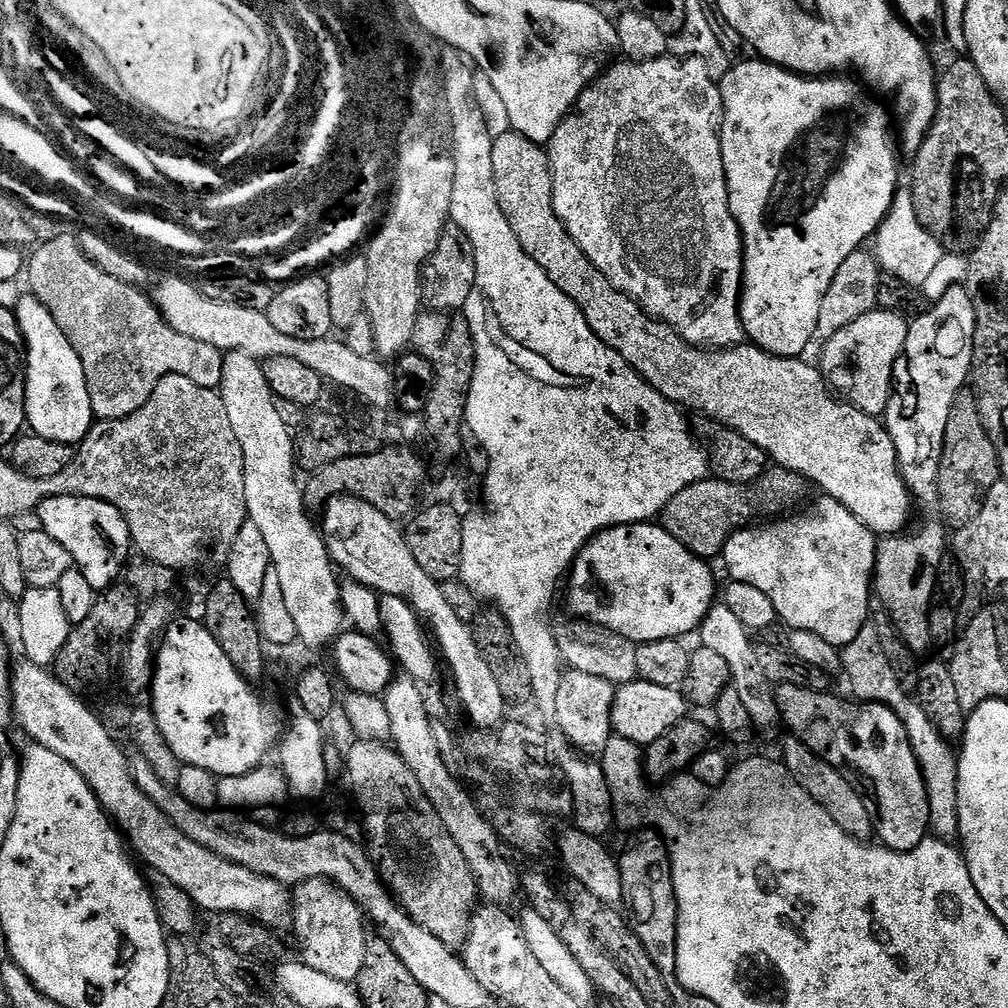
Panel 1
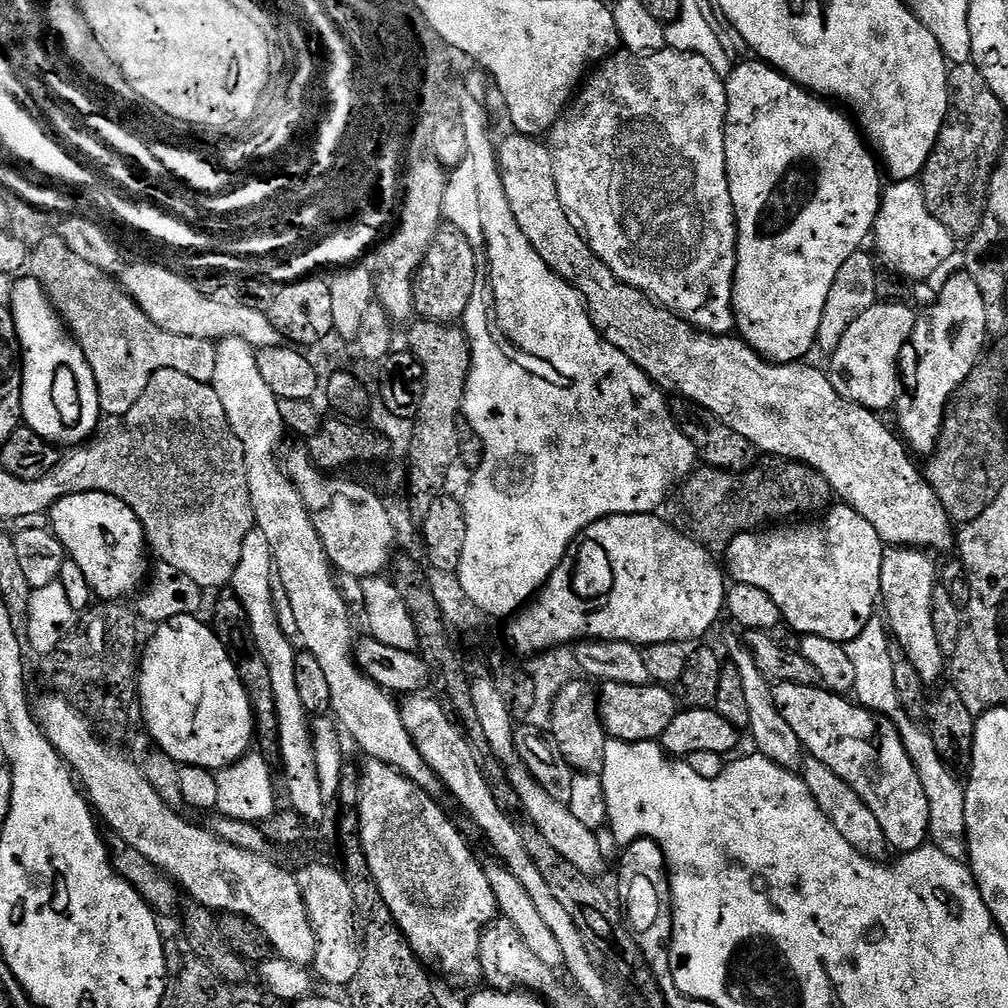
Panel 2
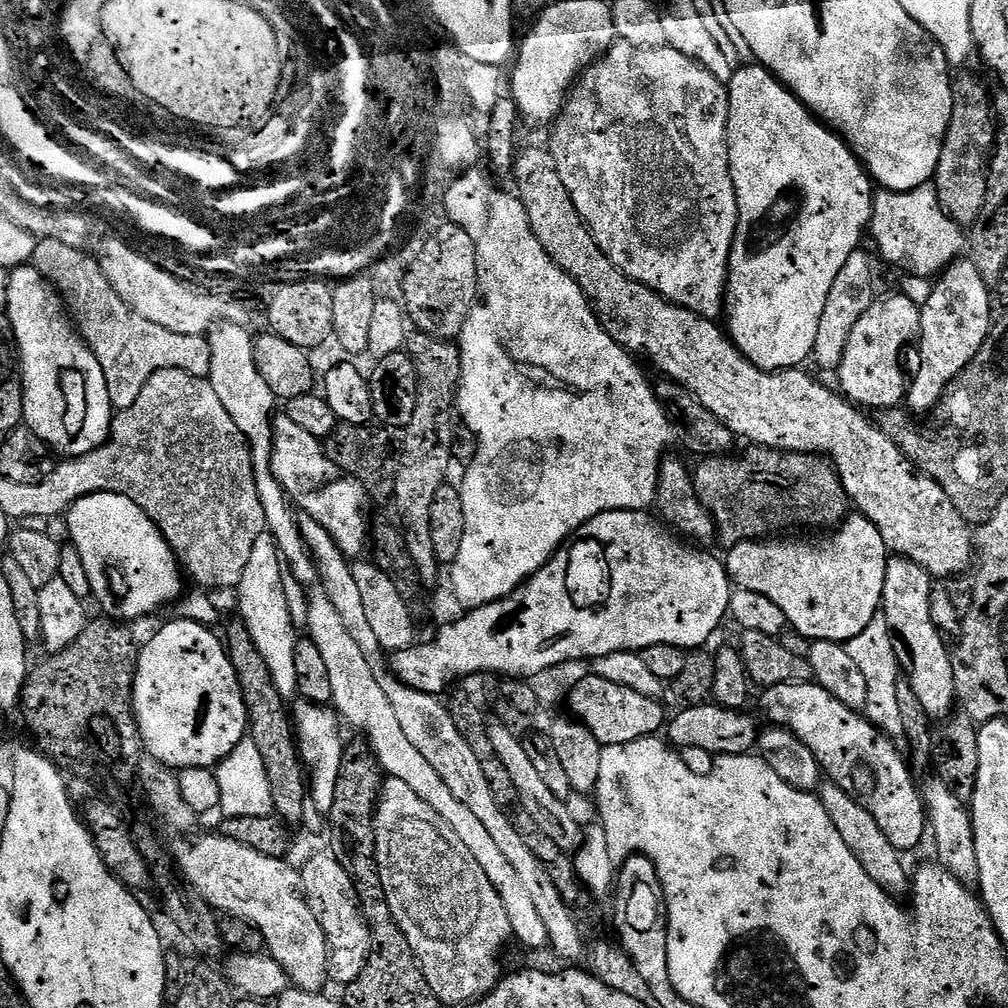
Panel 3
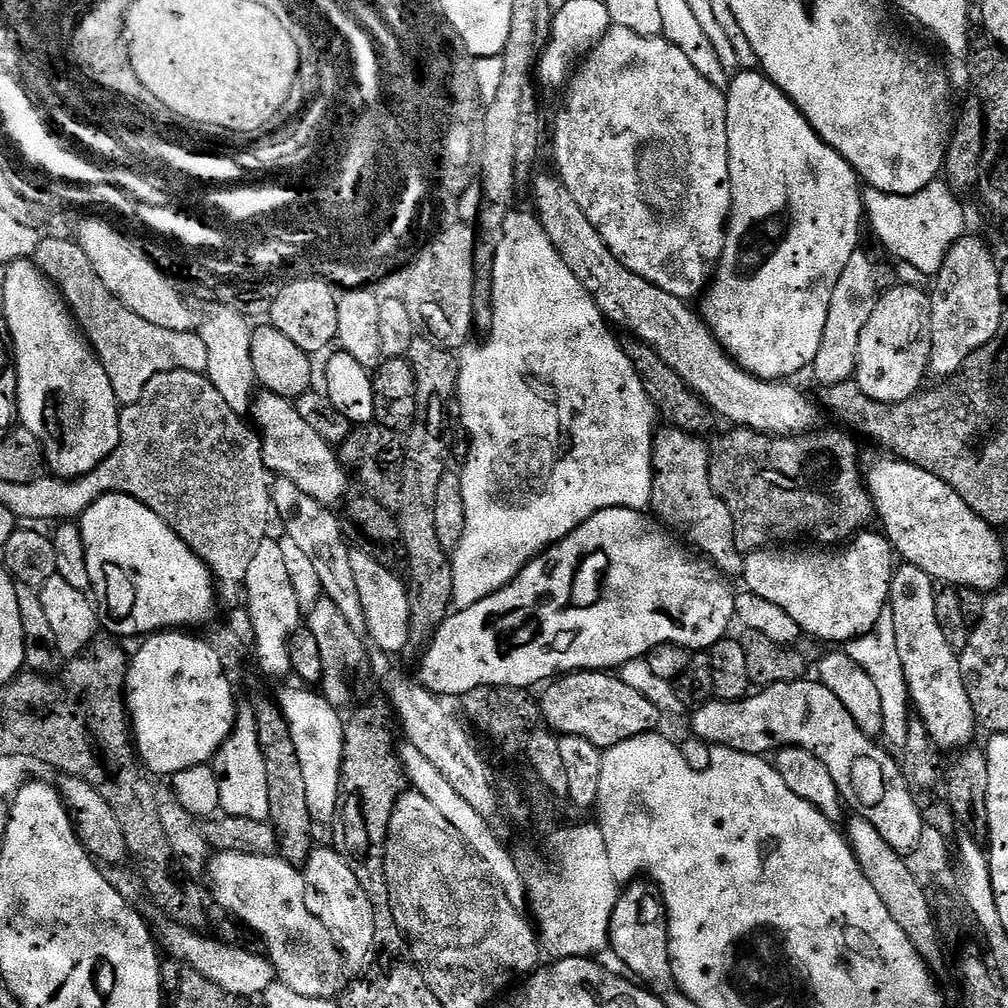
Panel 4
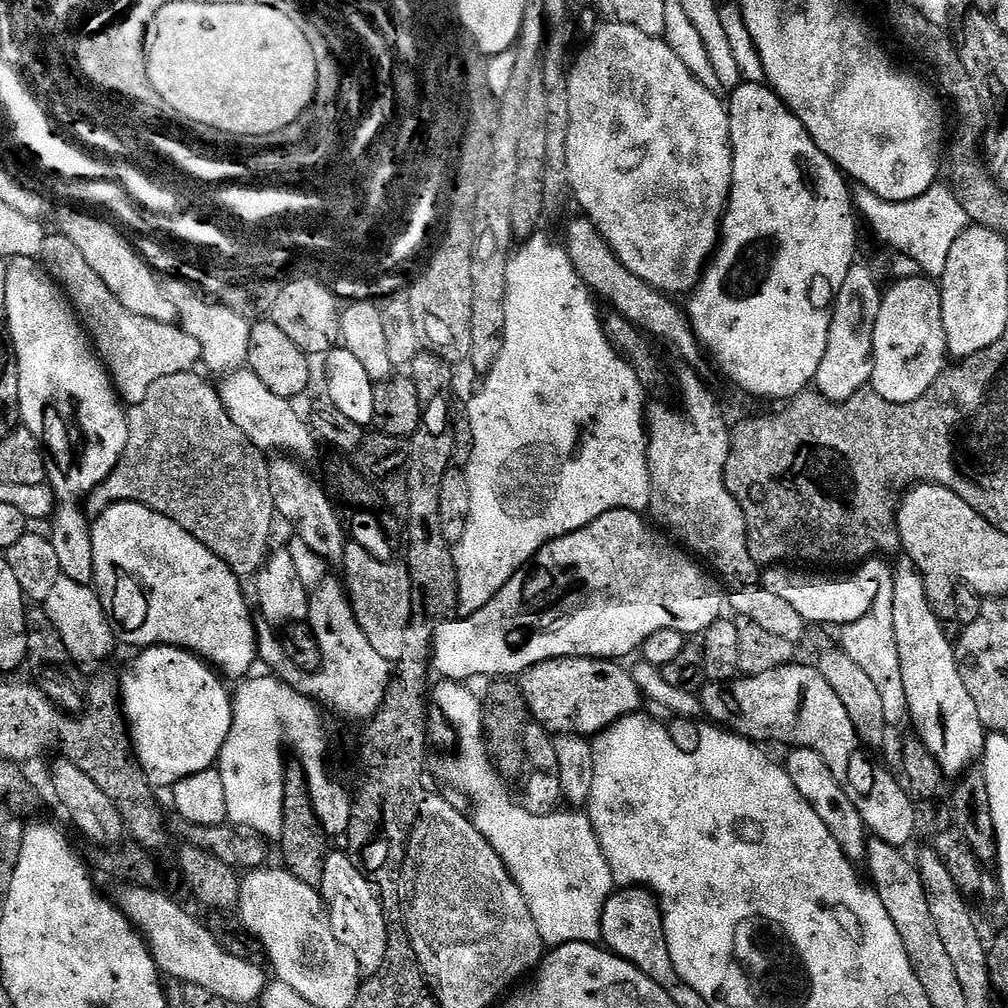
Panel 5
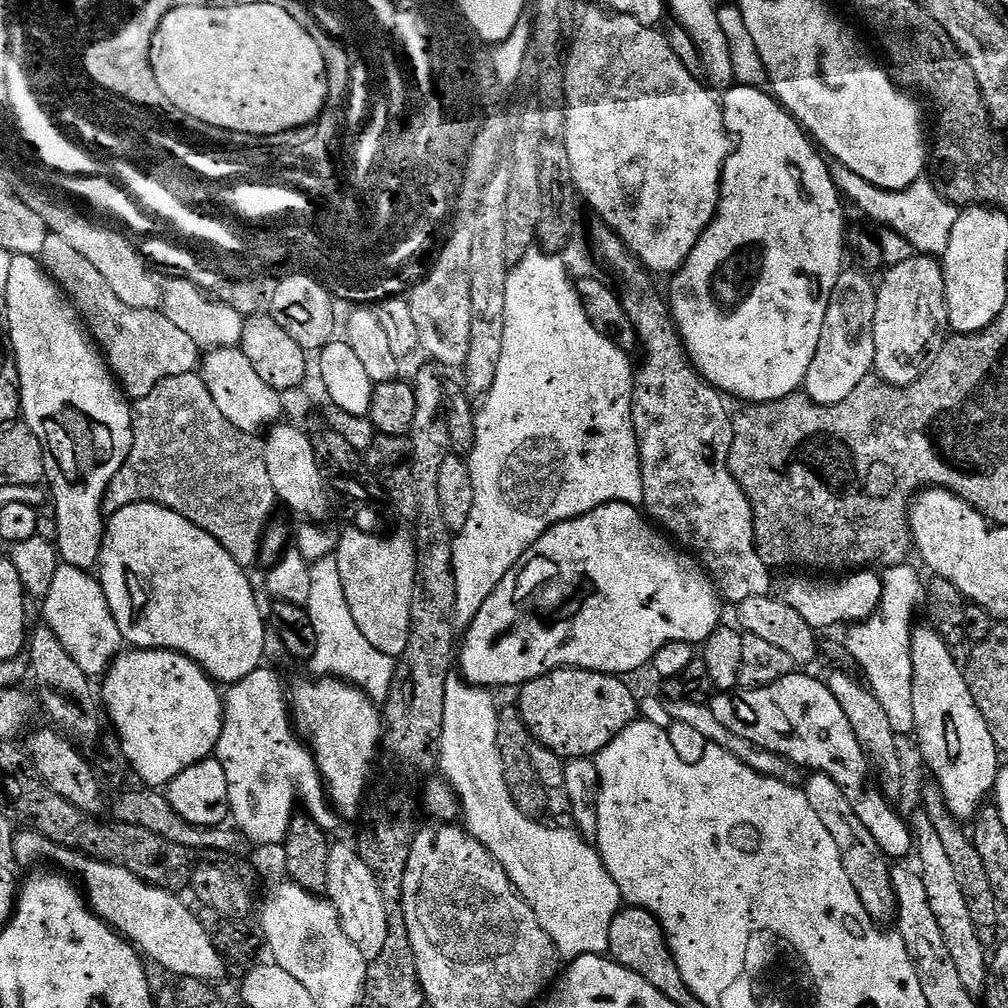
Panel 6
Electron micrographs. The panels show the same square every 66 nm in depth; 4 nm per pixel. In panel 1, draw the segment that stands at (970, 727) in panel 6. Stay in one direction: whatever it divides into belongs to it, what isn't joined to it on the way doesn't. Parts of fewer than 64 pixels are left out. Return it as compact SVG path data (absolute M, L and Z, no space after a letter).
M928 520L917 532L905 531L903 534L883 537L876 549L876 571L874 573L874 592L882 603L888 607L887 615L896 625L898 634L910 646L910 650L923 654L928 647L933 647L932 617L930 609L933 607L932 595L938 592L938 577L940 566L946 559L944 553L944 528L936 520Z

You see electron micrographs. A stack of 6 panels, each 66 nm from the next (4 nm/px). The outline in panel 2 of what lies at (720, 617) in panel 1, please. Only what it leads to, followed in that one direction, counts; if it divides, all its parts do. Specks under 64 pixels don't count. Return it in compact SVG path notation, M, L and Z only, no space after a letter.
M730 638L726 642L729 661L735 666L741 675L742 690L745 691L746 708L750 713L748 723L748 734L757 748L757 753L766 758L770 758L780 767L788 771L799 771L803 767L806 753L801 746L801 740L794 730L786 723L786 718L782 717L773 698L773 685L765 678L765 675L755 665L753 655L750 654L743 641L739 638Z

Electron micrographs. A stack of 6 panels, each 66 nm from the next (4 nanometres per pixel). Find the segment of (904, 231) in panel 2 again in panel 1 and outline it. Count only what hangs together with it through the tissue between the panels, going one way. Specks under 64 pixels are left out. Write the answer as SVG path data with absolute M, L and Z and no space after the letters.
M904 186L897 191L894 202L886 214L886 218L880 223L880 229L874 237L874 255L883 271L888 272L896 280L916 290L923 289L926 278L942 262L946 254L944 245L918 222L918 210L914 206L911 187Z

